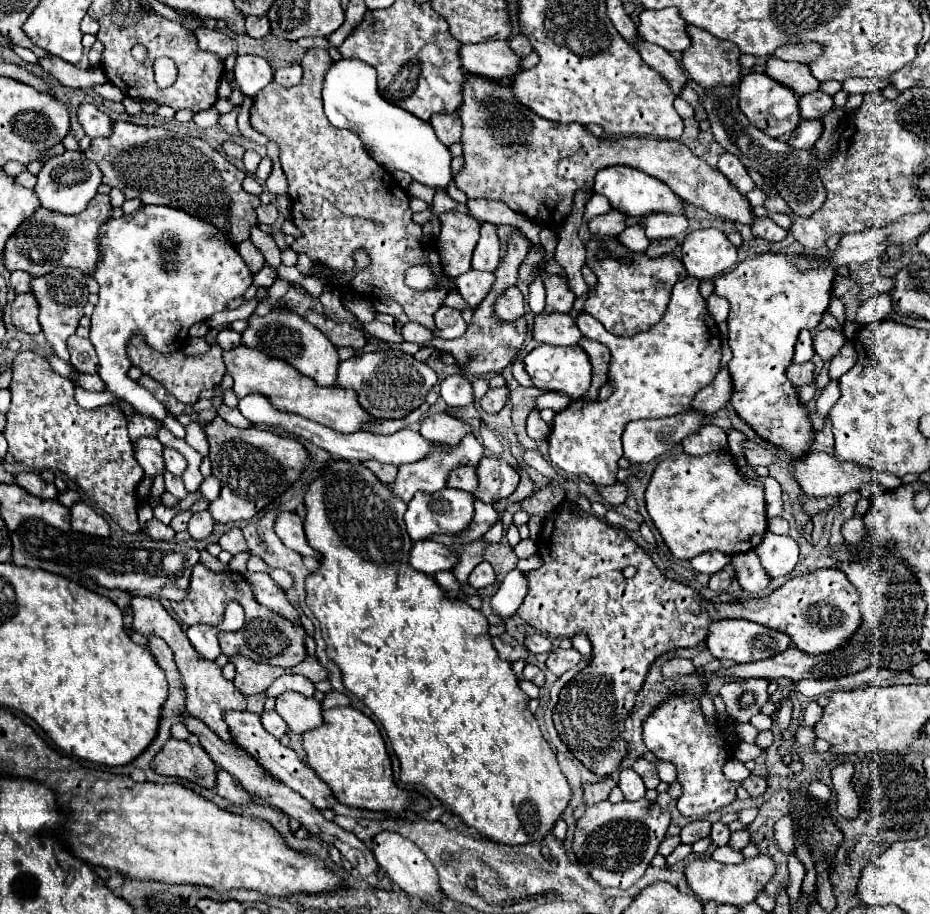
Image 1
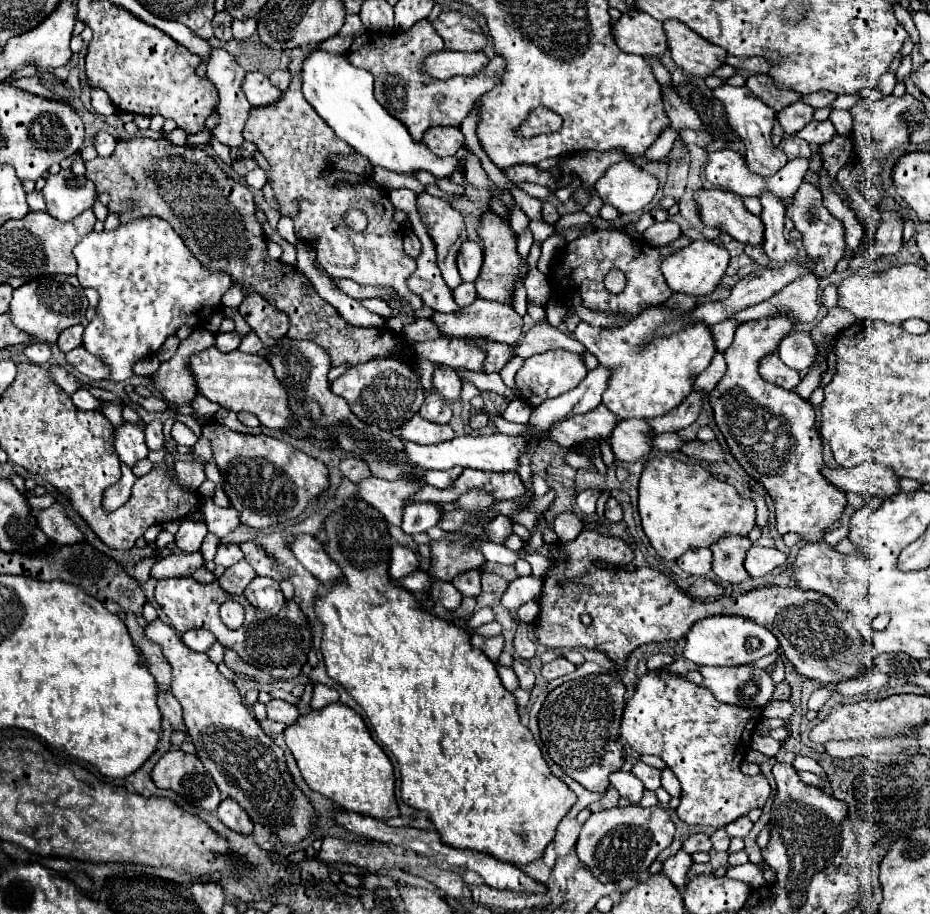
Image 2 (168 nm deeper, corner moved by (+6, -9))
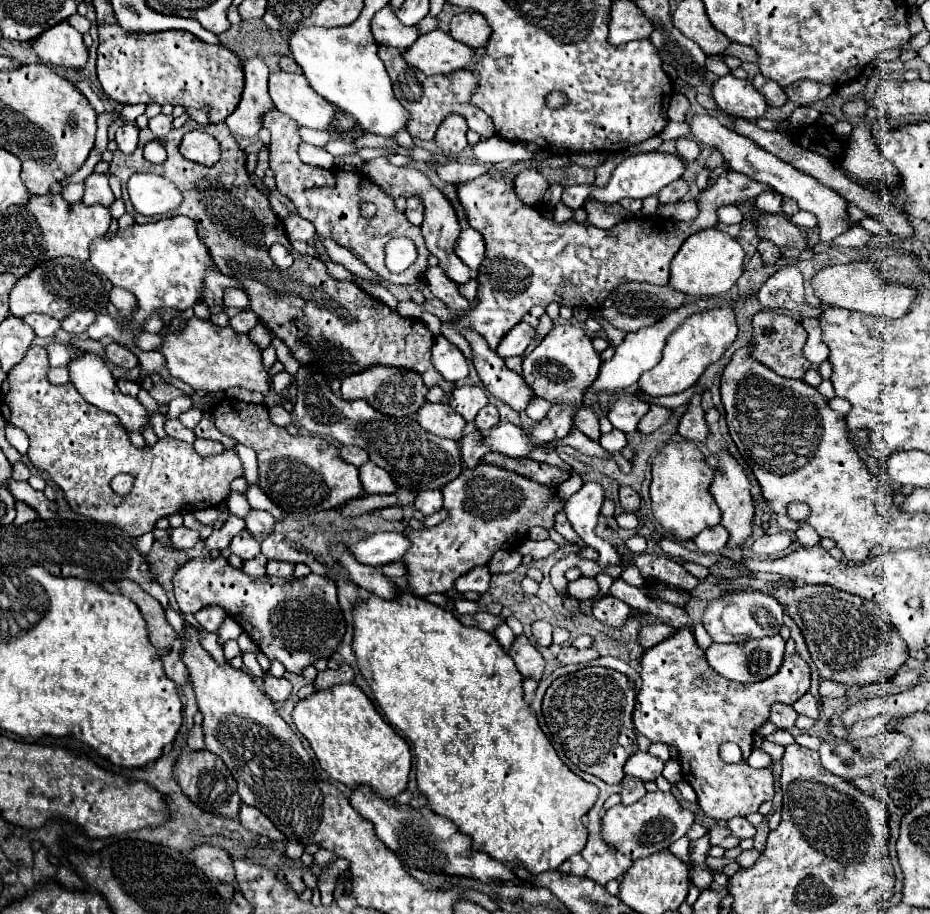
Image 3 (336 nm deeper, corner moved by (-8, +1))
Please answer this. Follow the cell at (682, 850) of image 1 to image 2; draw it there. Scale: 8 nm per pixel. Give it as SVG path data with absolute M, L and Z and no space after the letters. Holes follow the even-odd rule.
M680 850L678 854L674 854L674 856L670 856L668 860L664 860L662 874L668 876L668 878L682 890L682 888L686 886L686 882L688 882L686 874L688 874L688 870L690 870L692 864L694 864L692 856L686 854L684 850Z

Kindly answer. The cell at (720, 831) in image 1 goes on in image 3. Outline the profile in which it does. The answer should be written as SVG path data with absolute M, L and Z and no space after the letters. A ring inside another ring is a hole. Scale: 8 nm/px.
M732 818L728 820L728 828L736 838L754 838L756 828L746 818Z

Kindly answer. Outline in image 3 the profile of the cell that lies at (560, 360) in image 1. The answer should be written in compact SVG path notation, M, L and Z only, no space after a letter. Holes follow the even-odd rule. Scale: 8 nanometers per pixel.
M562 324L562 326L552 328L546 334L546 338L528 356L524 356L522 378L534 390L536 396L540 396L552 404L560 404L560 402L576 404L578 402L576 414L574 414L574 424L588 438L598 440L600 438L598 418L594 416L594 412L590 408L584 408L582 392L596 380L600 364L602 364L602 360L600 360L598 352L592 348L592 340L584 334L584 330L574 324Z

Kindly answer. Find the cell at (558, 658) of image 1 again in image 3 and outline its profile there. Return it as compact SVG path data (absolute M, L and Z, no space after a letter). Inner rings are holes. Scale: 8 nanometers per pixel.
M564 646L558 652L558 662L560 664L582 664L582 662L592 662L594 658L598 658L598 650L588 648L588 650L578 650L574 646Z

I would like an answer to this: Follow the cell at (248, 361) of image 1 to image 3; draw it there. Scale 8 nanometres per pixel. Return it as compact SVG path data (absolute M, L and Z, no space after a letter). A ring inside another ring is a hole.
M196 316L188 320L184 332L178 336L168 332L168 328L164 330L166 334L160 352L166 356L166 368L174 378L186 382L194 390L224 392L228 388L246 388L268 396L270 372L264 368L260 354L262 350L258 346L252 346L252 342L248 342L248 336L236 334L230 326L214 326L212 322L200 320Z

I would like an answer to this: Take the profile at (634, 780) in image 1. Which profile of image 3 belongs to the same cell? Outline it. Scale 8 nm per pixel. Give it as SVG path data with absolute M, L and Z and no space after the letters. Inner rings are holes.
M636 752L624 766L624 772L628 776L634 776L634 778L640 778L642 782L648 782L648 780L656 780L660 774L662 774L662 768L664 768L664 762L650 756L648 752Z

